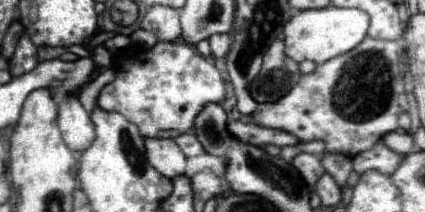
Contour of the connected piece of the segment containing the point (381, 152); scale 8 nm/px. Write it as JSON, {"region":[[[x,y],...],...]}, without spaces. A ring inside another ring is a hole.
{"region":[[[376,143],[376,147],[356,155],[352,159],[352,165],[354,165],[354,171],[360,175],[370,169],[384,173],[384,175],[392,175],[392,171],[396,169],[396,163],[400,163],[400,159],[402,159],[402,155],[390,151],[384,143]]]}

